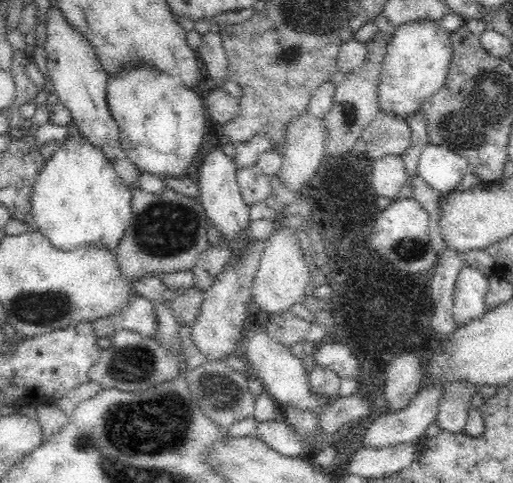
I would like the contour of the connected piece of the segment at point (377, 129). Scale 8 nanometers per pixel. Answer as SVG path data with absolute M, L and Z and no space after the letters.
M382 111L362 133L365 157L375 162L384 157L402 157L411 145L411 129L404 121Z

